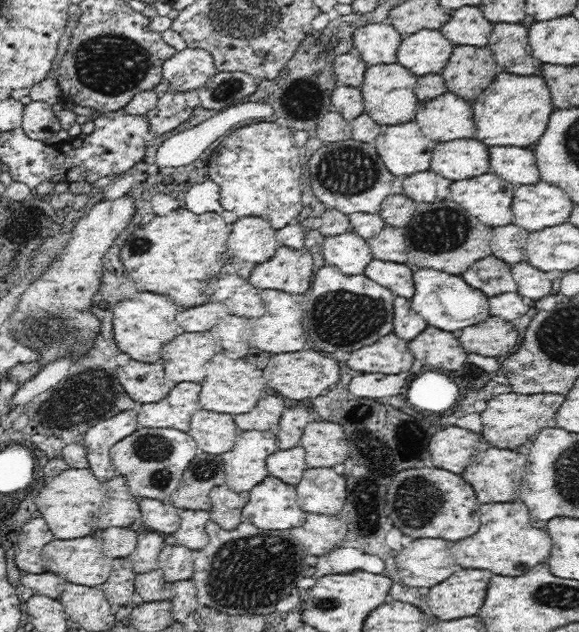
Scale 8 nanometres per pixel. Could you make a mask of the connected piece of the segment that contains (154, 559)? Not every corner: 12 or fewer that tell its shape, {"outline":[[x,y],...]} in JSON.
{"outline":[[139,528],[130,555],[137,574],[159,568],[165,535]]}

